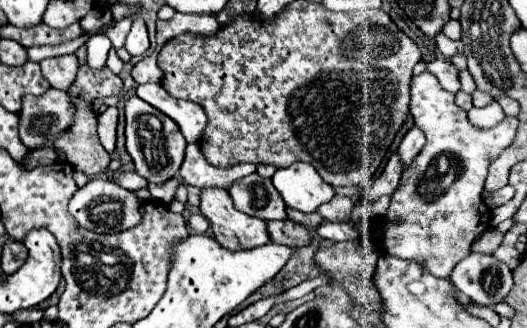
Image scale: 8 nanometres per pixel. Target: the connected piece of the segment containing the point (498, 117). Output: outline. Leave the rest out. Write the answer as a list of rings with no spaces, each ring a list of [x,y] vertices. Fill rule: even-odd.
[[[492,101],[490,105],[482,107],[482,109],[470,109],[468,111],[468,121],[478,127],[478,129],[490,129],[494,125],[498,125],[504,119],[504,111],[500,105],[496,105],[496,101]]]

